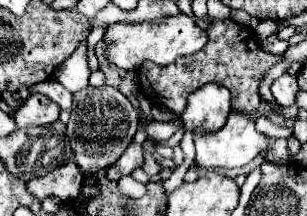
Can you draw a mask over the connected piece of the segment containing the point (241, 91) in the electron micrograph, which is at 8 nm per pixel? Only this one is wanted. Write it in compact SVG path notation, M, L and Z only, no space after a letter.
M216 20L206 28L208 42L200 52L194 52L192 56L182 56L170 66L158 66L152 62L144 62L138 68L138 84L142 94L158 106L166 106L168 110L182 114L188 102L188 96L200 88L206 82L216 82L220 86L226 86L232 92L232 108L250 114L258 108L260 96L258 86L264 78L264 74L280 62L280 56L272 56L264 52L258 44L258 38L250 28L244 28L236 24L234 20Z

